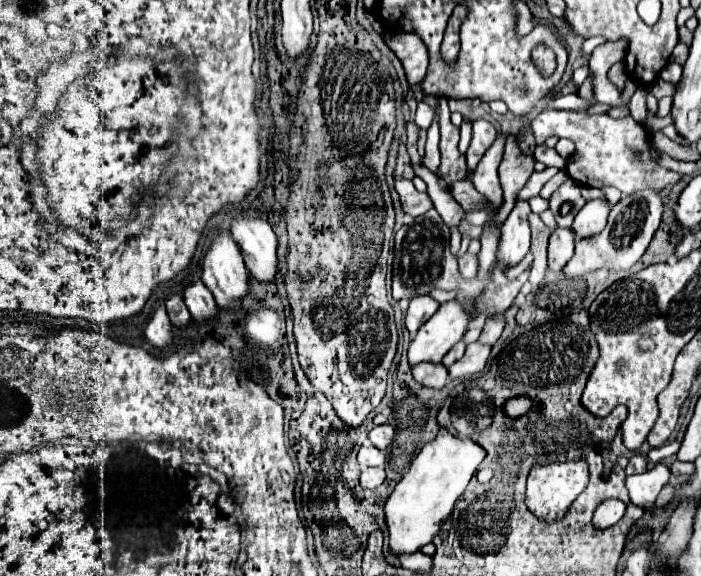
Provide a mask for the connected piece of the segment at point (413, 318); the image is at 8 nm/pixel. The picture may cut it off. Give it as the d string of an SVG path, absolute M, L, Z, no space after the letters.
M418 295L410 301L408 313L406 313L406 329L410 331L410 335L414 335L436 311L438 311L440 303L436 299L432 299L430 295Z

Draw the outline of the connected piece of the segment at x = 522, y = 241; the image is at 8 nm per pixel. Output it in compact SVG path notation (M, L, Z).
M518 201L504 225L500 227L500 245L498 245L498 263L508 269L518 265L530 251L530 225L528 225L530 205Z

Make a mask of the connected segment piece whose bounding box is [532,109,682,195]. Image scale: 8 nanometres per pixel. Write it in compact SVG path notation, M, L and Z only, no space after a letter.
M546 109L532 119L532 130L538 145L542 145L550 135L566 137L566 139L572 139L576 143L574 155L566 161L566 171L576 183L582 183L586 187L598 187L598 189L616 187L624 195L632 195L634 191L642 191L642 189L650 189L650 187L654 187L656 191L662 191L662 189L676 185L682 179L680 173L668 171L652 159L648 131L640 123L636 123L632 117L615 119L609 115L586 115L586 111Z

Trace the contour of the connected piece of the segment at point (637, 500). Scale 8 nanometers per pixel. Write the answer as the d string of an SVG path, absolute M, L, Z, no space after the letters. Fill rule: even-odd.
M660 461L644 475L626 477L626 487L630 491L630 503L642 507L648 513L656 511L656 497L660 489L670 481L670 467Z

